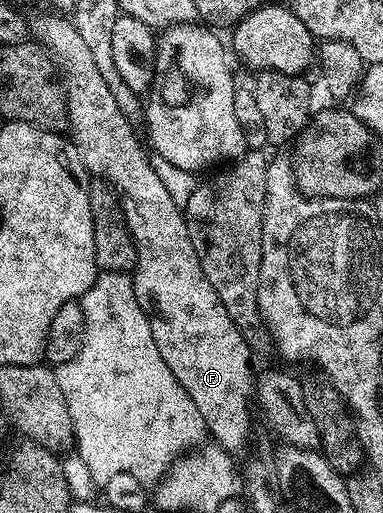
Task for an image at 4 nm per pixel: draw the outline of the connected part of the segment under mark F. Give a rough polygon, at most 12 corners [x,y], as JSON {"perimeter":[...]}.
{"perimeter":[[32,17],[85,170],[132,241],[154,343],[211,440],[254,413],[249,349],[78,27]]}

